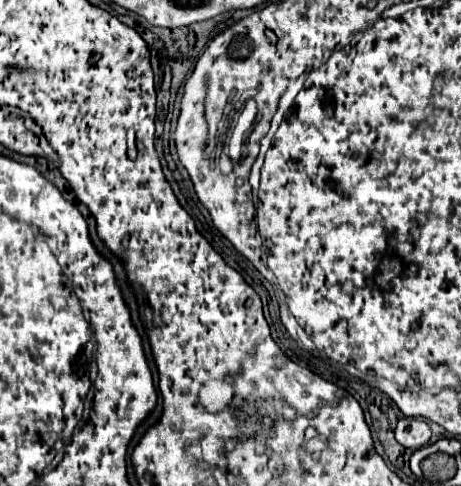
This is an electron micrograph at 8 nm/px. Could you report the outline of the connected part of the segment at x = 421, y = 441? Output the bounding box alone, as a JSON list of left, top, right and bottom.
[395,417,431,449]

